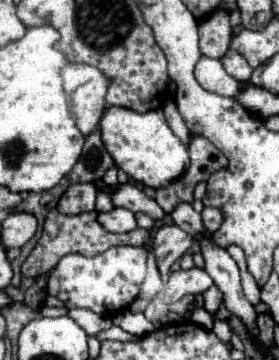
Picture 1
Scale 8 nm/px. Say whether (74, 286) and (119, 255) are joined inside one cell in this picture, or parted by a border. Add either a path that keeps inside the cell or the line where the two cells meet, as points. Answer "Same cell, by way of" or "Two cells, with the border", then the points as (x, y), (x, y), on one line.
Same cell, by way of (94, 282)

